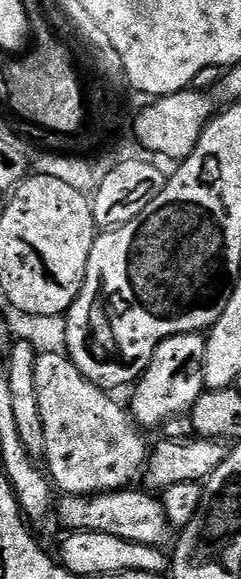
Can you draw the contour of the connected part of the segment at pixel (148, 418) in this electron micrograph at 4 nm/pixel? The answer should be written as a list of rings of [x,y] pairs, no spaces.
[[[181,332],[156,346],[152,362],[148,362],[146,373],[133,385],[134,397],[128,403],[128,411],[139,428],[161,429],[166,421],[189,413],[196,398],[207,389],[204,358],[208,358],[208,346],[206,336],[200,332]]]

